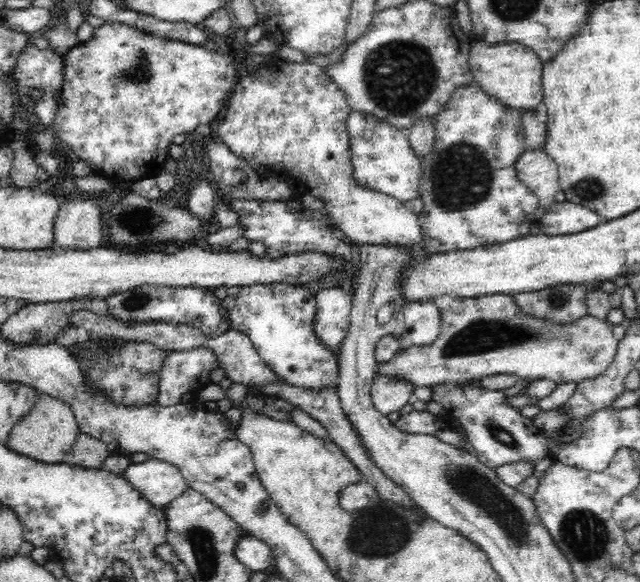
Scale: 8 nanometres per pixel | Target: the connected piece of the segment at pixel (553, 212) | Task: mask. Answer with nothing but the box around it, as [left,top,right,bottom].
[538,202,602,234]

